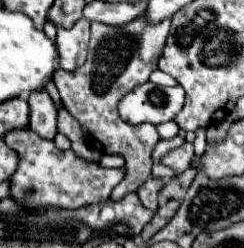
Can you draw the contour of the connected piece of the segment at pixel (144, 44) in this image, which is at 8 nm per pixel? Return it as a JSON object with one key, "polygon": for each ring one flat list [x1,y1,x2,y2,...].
{"polygon":[[136,18,122,26,108,26,108,24,94,22,88,60,84,62,84,66,76,68,74,72,66,72,62,68,54,72,54,82,62,96,62,102,70,110,70,114,78,118,86,142,92,148,102,150,104,154,122,154,126,160,126,176,112,190,110,194,112,202,118,202,132,190,138,190,152,174,150,154,156,142,160,140,156,126,150,123,132,125,124,122,118,114,118,102,132,88,144,84,150,78,152,70,156,70,168,30,170,30,170,20,164,20,156,26,148,24,144,18]]}

